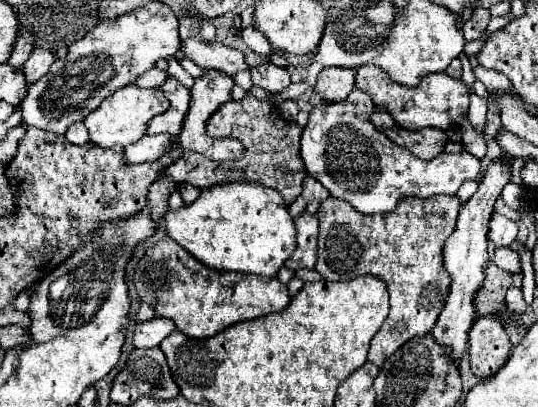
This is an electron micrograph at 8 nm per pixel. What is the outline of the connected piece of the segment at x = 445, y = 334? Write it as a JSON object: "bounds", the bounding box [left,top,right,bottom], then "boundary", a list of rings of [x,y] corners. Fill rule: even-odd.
{"bounds":[434,157,510,361],"boundary":[[[502,157],[500,161],[496,161],[488,167],[488,171],[484,173],[484,179],[480,181],[478,191],[460,207],[456,229],[446,239],[446,245],[444,245],[444,263],[446,263],[446,269],[450,271],[452,285],[450,285],[450,295],[446,299],[446,305],[444,305],[440,317],[434,325],[434,337],[438,339],[438,343],[452,347],[456,361],[464,353],[464,345],[468,341],[468,329],[472,327],[472,319],[474,319],[472,299],[474,299],[478,287],[482,287],[482,281],[484,281],[482,269],[484,269],[484,263],[488,261],[486,233],[488,233],[490,215],[494,211],[494,203],[496,203],[498,195],[502,193],[502,189],[508,181],[510,181],[510,171],[504,165],[504,157]]]}

